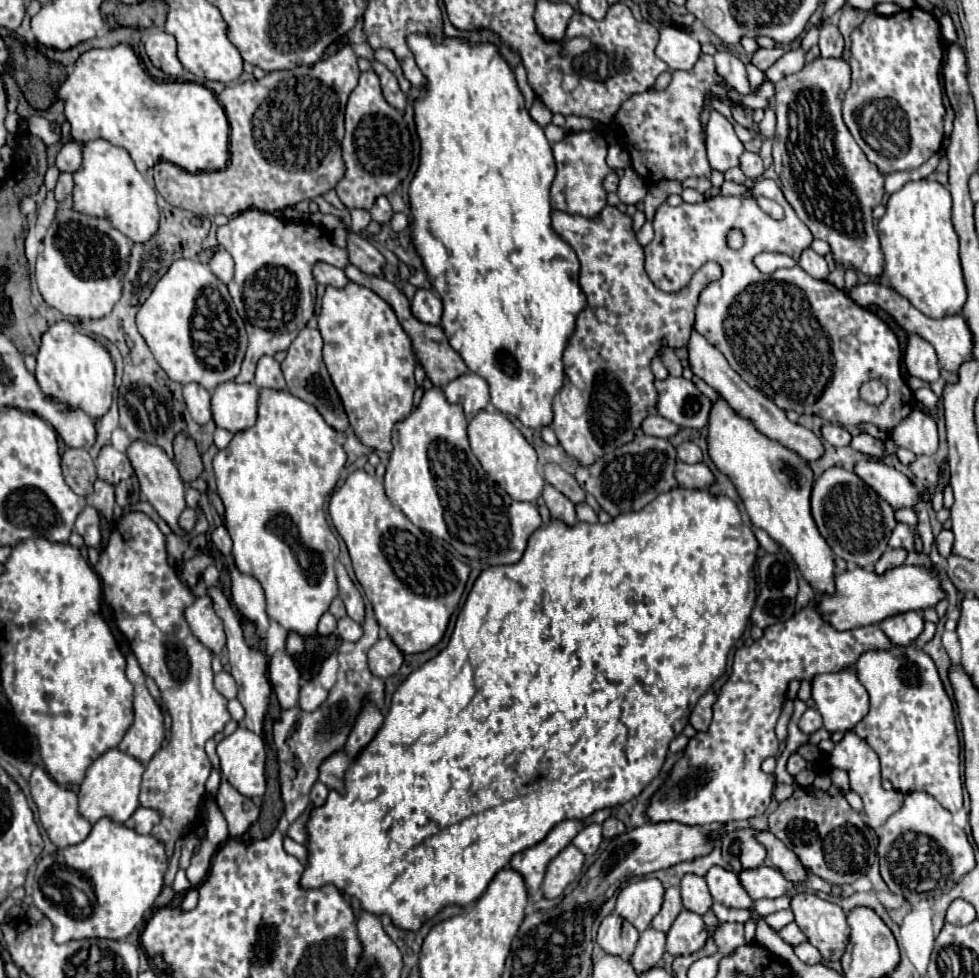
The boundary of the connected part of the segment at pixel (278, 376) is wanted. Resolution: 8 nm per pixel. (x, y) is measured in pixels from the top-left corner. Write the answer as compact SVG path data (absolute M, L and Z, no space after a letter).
M263 356L257 364L255 372L255 384L259 388L271 388L271 390L285 390L285 378L281 372L279 362L271 356Z

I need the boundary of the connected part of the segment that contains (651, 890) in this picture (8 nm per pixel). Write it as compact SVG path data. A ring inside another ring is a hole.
M641 878L629 882L617 896L615 912L627 922L631 922L639 932L643 932L661 910L663 894L665 888L657 878Z

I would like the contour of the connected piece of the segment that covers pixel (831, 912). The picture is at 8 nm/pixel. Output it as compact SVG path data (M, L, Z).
M797 894L791 898L795 924L803 930L809 944L829 962L839 962L849 942L845 912L815 894Z

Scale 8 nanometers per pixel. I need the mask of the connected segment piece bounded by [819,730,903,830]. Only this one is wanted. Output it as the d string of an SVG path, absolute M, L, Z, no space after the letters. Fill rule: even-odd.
M847 730L841 738L841 742L835 744L835 748L831 750L831 754L827 754L821 762L823 770L831 770L831 768L839 768L845 770L849 774L849 782L851 782L851 790L855 790L861 800L863 800L863 814L867 816L867 824L869 828L877 830L879 826L883 826L887 822L887 818L891 814L895 814L901 808L903 802L903 794L897 790L883 790L881 788L881 768L879 768L879 756L875 754L875 750L861 738L857 738L857 734L853 734L853 730Z

